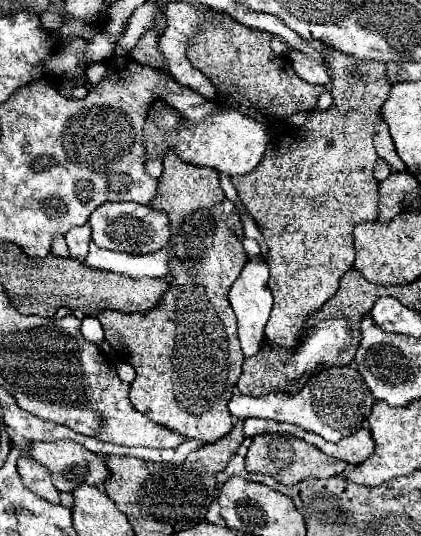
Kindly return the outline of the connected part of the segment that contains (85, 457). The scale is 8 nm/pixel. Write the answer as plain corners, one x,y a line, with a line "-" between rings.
59,440
59,442
31,442
29,454
41,462
43,466
49,468
51,476
53,476
53,484
61,490
61,492
73,492
77,486
81,484
89,484
89,486
97,486
103,488
105,480
109,478
109,468
103,456
89,452
87,448
83,448
77,442
71,440

